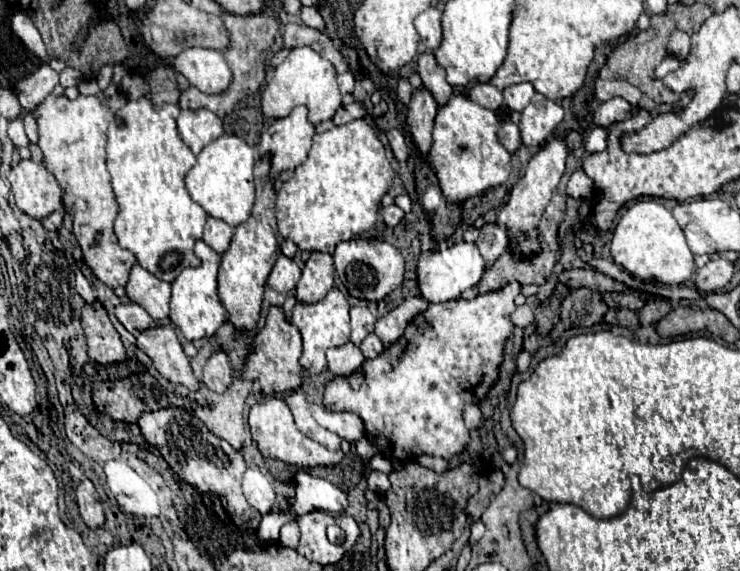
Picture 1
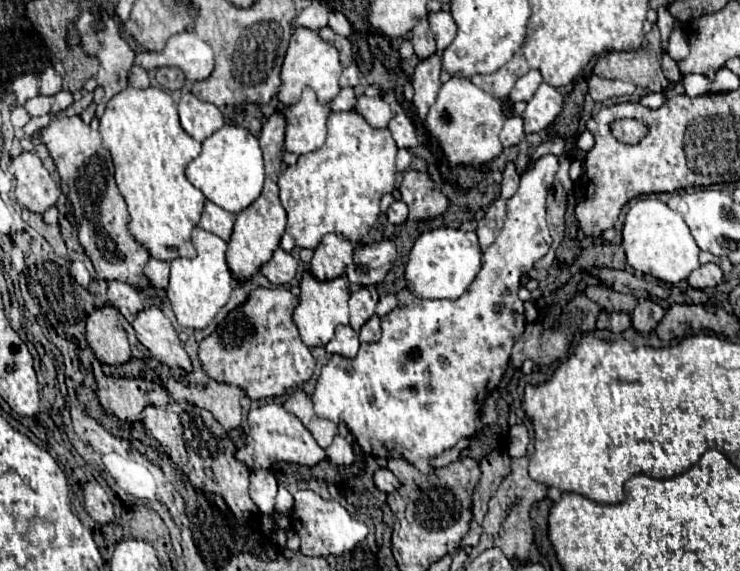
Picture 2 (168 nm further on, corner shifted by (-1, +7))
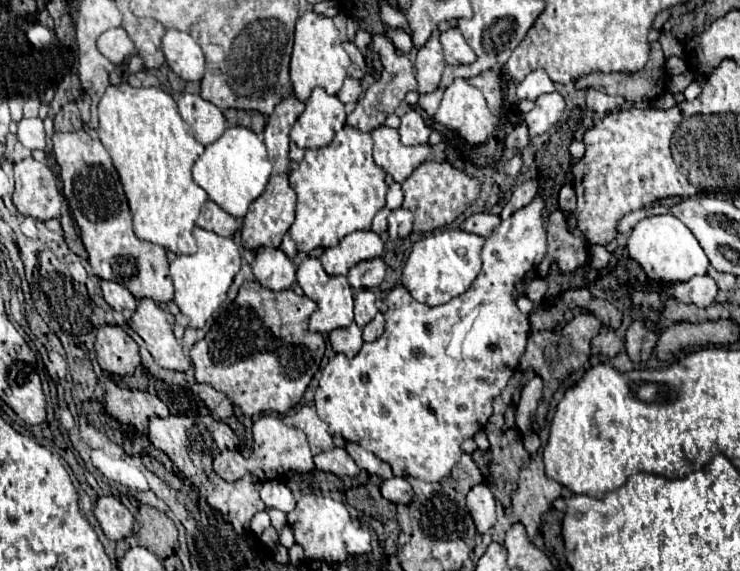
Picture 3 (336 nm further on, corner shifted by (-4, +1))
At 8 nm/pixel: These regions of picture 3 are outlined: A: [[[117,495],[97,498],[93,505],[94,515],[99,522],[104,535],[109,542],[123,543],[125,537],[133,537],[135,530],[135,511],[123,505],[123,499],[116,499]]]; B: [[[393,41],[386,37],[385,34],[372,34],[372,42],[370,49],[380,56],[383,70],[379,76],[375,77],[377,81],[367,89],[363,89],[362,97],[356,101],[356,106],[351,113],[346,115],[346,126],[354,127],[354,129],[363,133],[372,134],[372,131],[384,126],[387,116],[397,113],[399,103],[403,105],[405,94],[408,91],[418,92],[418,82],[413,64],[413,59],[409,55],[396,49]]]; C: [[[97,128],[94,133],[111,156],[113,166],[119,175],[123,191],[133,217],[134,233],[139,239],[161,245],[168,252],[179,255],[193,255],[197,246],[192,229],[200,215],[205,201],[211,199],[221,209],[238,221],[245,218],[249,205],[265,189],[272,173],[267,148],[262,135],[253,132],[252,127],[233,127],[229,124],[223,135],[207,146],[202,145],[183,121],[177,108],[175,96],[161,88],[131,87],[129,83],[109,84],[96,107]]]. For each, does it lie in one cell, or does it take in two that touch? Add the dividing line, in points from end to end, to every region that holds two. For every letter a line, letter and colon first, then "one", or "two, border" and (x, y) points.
A: one
B: one
C: two, border (204, 146), (192, 164), (191, 176), (205, 191), (208, 198)

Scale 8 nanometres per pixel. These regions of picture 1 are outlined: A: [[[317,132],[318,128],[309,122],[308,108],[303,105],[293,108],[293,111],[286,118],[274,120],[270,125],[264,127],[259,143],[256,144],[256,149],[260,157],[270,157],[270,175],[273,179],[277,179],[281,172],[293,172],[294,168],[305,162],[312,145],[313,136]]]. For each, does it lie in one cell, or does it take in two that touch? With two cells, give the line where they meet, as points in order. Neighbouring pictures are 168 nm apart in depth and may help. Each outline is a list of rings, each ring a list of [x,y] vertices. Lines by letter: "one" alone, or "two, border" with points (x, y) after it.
A: one

